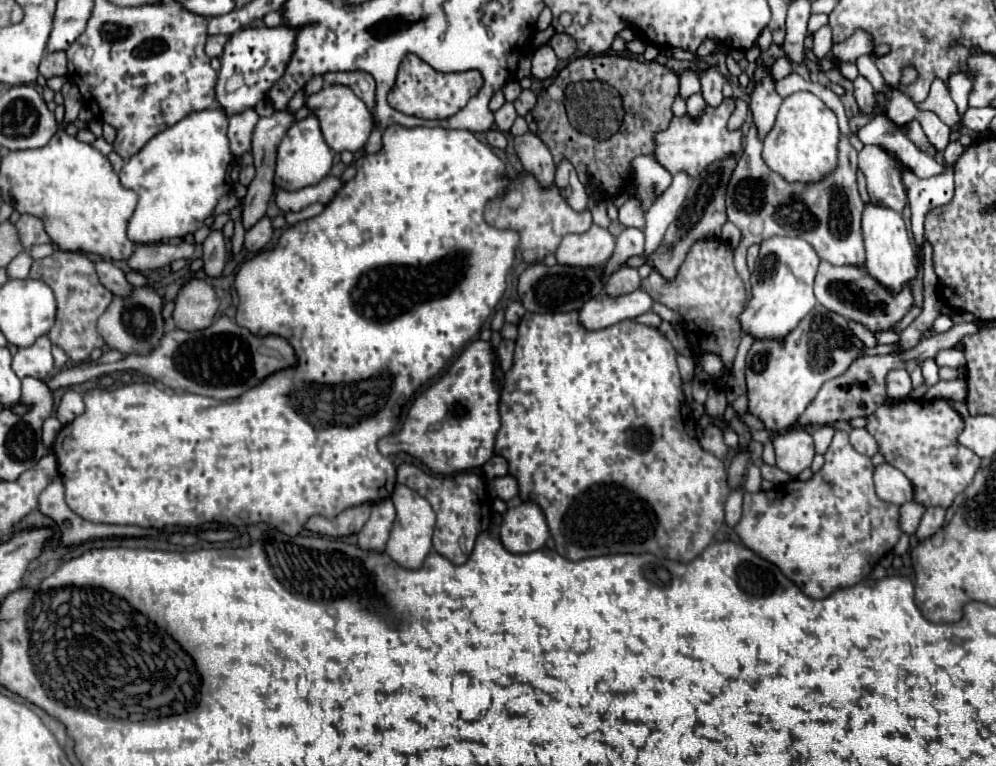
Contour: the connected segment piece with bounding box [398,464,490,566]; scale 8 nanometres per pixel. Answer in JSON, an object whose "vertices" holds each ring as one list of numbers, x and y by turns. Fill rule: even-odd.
{"vertices":[[402,464,398,468,398,484,406,484,408,488,416,490,422,498,428,498,432,510,436,512,432,548,438,554,444,554,444,558,448,558,456,566,464,564,474,550,478,534,488,532,490,528,490,504,482,488,484,480,472,472,462,472,456,476,434,476,412,464]]}

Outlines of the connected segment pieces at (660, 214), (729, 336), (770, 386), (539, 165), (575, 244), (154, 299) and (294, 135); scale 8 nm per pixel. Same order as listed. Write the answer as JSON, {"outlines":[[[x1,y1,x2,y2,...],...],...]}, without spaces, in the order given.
{"outlines":[[[684,172,676,174,670,188,664,194,660,194,654,200,654,204,646,210,646,230,644,230,644,236,646,236,644,256,646,258,648,258,648,254,652,254,656,250,656,246,660,246,668,224,674,220,678,208,682,206,684,198,686,198,690,180,692,178]],[[694,242,674,280,666,280,658,270,652,270,650,276,642,280,640,288,646,290,654,302,660,302,670,310,676,310,684,318,688,330,698,340,698,348,692,348,696,354,716,352,722,356,726,368,732,368,732,360,740,344,738,314,746,304,746,288,742,278,734,270,732,248,726,242]],[[816,304,814,310,792,330,784,344,776,340,754,342,746,358,748,414,756,416,768,432,784,432,814,400,826,380,846,372,850,362,860,356,862,342,848,330,846,318]],[[526,132,524,136,516,136,514,148,516,148,516,154,518,154,524,170,528,174,532,174,544,190,552,188,556,168,552,162,552,154,544,146,544,142,536,134]],[[596,224,584,234,564,236,556,260,564,266,602,266,614,252,614,236]],[[136,288,130,296,114,296,108,310,98,320,98,330,104,342,124,354,148,354,156,348,160,336,164,334,162,320,162,298,152,288]],[[308,116,288,130,288,134,282,138,278,146,278,158,276,158,276,174,274,174,274,186,284,190,300,190,304,186,318,184,328,176,332,168,332,150,322,138,320,126,316,116]]]}

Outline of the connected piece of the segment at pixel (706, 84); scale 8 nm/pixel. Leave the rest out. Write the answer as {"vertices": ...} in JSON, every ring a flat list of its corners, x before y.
{"vertices":[[710,68,708,72,704,72,700,76,700,82,702,82,702,96,706,100,708,106,720,106,720,102,724,100,722,96,722,86,724,86,724,76,716,70,716,68]]}

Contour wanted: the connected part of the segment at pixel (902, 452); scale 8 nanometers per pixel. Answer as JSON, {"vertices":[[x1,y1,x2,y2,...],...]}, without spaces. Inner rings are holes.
{"vertices":[[918,398,900,404,882,404,866,420,866,430,876,438,878,452,884,456,886,464,906,474,914,486,914,502,924,508,948,508,972,482,976,468,980,468,980,458,956,440,962,430,962,418,946,398]]}

